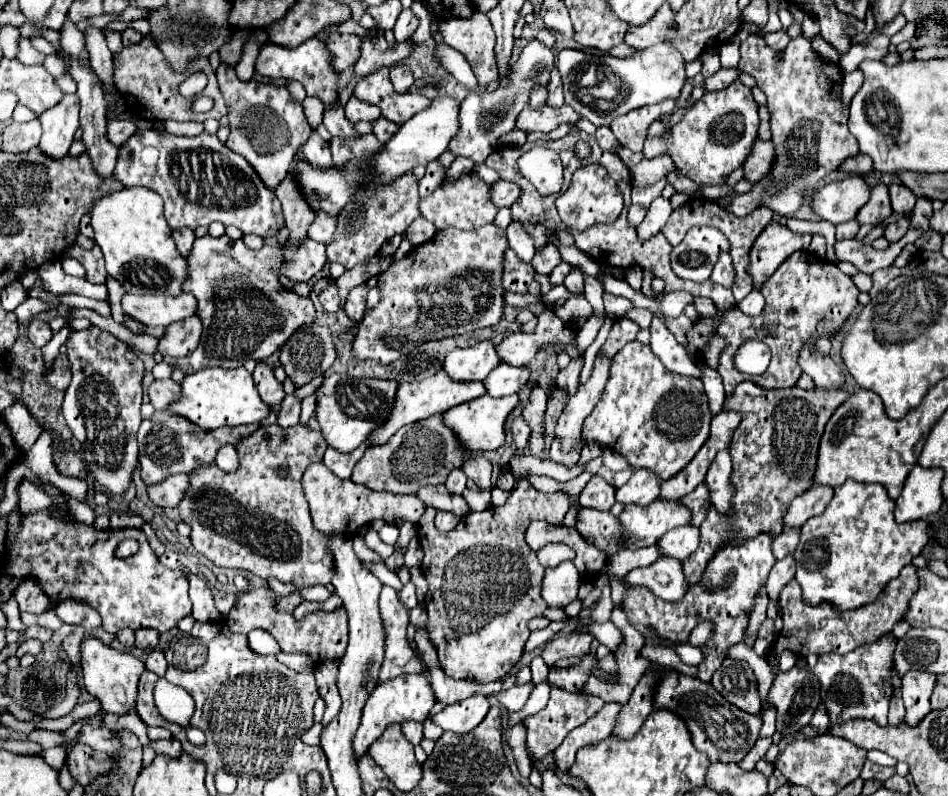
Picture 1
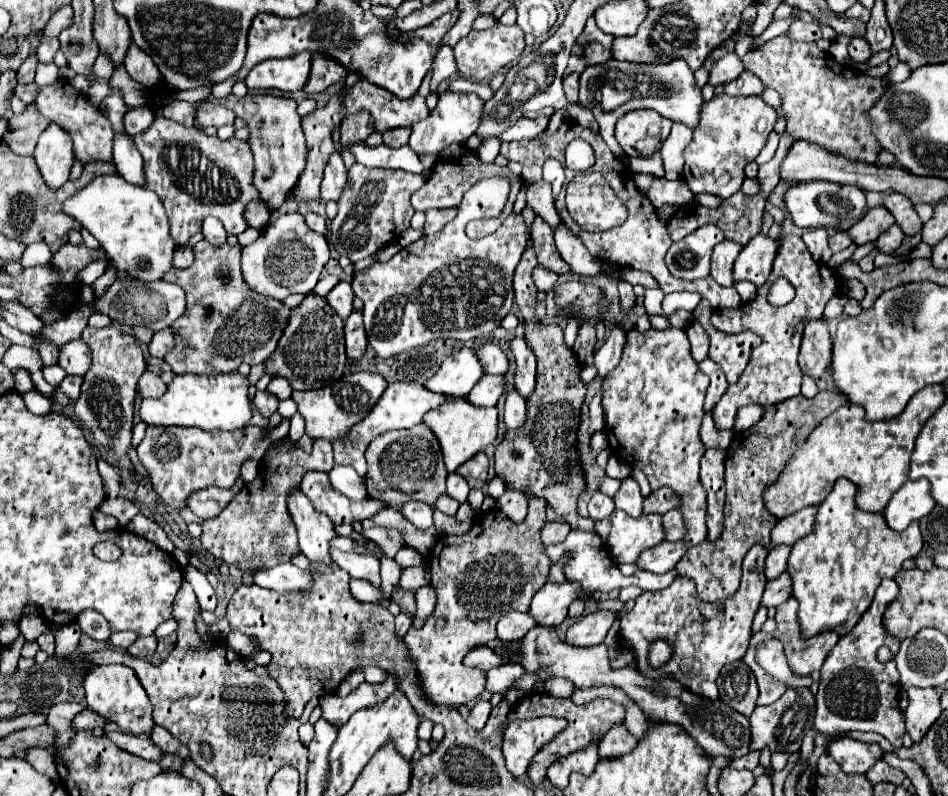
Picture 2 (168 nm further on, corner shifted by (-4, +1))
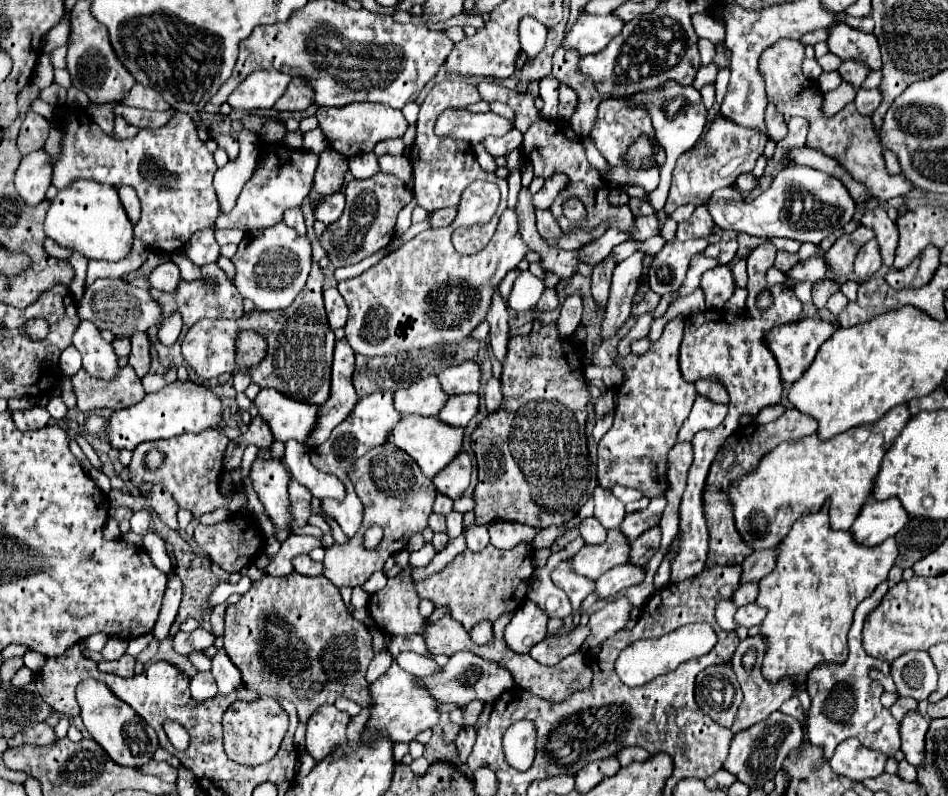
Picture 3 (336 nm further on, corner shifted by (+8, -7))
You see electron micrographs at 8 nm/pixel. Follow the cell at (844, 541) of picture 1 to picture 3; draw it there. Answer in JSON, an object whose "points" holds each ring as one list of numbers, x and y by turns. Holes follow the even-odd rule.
{"points":[[829,499,825,505,809,515,803,515,795,521,789,535,781,541,781,553,777,557,777,567,759,581,759,597,757,603,767,607,767,617,761,623,761,635,767,637,767,653,763,659,763,675,769,681,779,681,785,675,797,677,805,681,805,675,821,663,837,661,843,663,847,659,847,633,853,623,855,607,869,597,875,587,887,581,895,559,899,557,899,549,895,537,887,539,883,545,865,547,859,545,851,531,835,531,829,525]]}

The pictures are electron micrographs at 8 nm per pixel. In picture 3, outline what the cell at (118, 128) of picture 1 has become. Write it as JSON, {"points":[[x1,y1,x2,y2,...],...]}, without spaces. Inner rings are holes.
{"points":[[115,117,115,129,113,129,113,135,117,139,131,139,139,133,139,127,127,123,123,117]]}

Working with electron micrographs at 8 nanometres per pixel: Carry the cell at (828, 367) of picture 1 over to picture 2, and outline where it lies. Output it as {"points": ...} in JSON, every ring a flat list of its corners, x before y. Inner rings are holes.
{"points":[[823,319,811,321,803,329,799,367,805,375,817,379,821,377,831,363,831,335,829,323]]}

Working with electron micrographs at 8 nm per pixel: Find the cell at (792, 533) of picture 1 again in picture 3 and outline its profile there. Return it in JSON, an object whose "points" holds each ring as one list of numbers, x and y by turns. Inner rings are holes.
{"points":[[741,583,741,587,733,595,733,603,737,607,741,607,741,605,747,605,747,603,755,601,757,595,759,595,757,587,759,587,759,583]]}

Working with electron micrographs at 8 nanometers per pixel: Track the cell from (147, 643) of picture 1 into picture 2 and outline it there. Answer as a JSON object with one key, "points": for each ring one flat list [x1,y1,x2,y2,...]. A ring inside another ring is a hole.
{"points":[[149,635,149,637,139,637,139,639,127,649,127,653,133,655,133,657,147,657,147,655,153,655,155,647,157,647,157,639,155,639,153,635]]}

